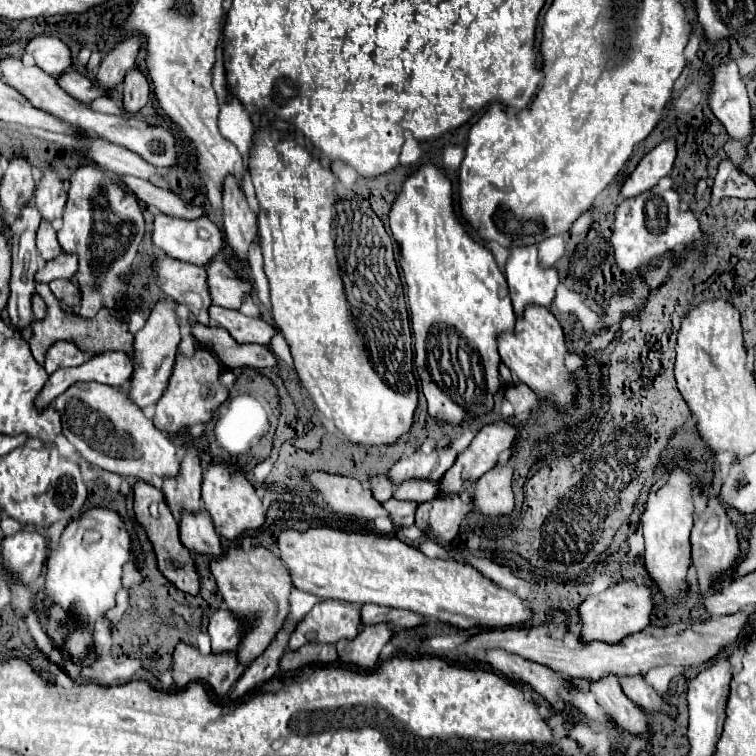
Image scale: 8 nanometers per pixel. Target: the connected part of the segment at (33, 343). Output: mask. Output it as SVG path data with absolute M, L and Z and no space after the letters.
M43 282L37 284L37 294L47 302L47 318L45 320L37 320L37 326L33 326L33 338L29 338L29 348L33 358L43 366L45 354L51 348L51 342L57 340L73 340L83 352L91 352L91 354L99 354L99 352L109 352L109 350L123 350L127 354L133 352L131 342L133 342L133 334L127 328L127 322L123 320L123 316L115 310L107 310L103 308L93 320L81 320L79 316L69 316L61 310L59 300L53 296L51 288Z

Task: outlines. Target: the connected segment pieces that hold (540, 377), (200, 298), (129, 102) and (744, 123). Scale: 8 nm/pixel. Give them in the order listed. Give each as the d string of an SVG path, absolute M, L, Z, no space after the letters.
M537 304L525 306L525 312L523 316L517 318L515 328L511 332L501 334L497 342L499 342L499 356L505 362L505 366L531 390L535 390L539 398L549 398L551 402L555 402L557 408L563 410L567 410L573 404L577 386L571 378L571 372L567 372L565 368L567 346L563 328L547 308Z
M157 258L155 272L165 280L163 292L167 296L187 306L199 324L207 326L211 322L209 318L211 296L209 296L205 268L173 258Z
M133 68L123 82L125 90L123 90L123 106L129 112L137 112L141 110L151 94L151 86L149 86L149 78L145 76L145 72Z
M723 60L711 68L709 108L721 120L731 138L745 140L753 136L753 120L745 84L735 60Z

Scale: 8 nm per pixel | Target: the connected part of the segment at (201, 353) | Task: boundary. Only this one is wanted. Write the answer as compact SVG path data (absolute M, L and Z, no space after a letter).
M197 346L193 356L183 354L177 356L169 388L155 406L155 418L153 418L155 426L167 434L175 434L209 420L213 412L221 406L221 402L229 398L229 390L219 382L219 376L221 376L221 364L209 348Z

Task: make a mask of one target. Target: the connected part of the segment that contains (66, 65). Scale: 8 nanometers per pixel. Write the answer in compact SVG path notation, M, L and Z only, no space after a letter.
M35 36L25 52L33 54L35 64L53 76L61 76L73 66L71 50L55 36Z

